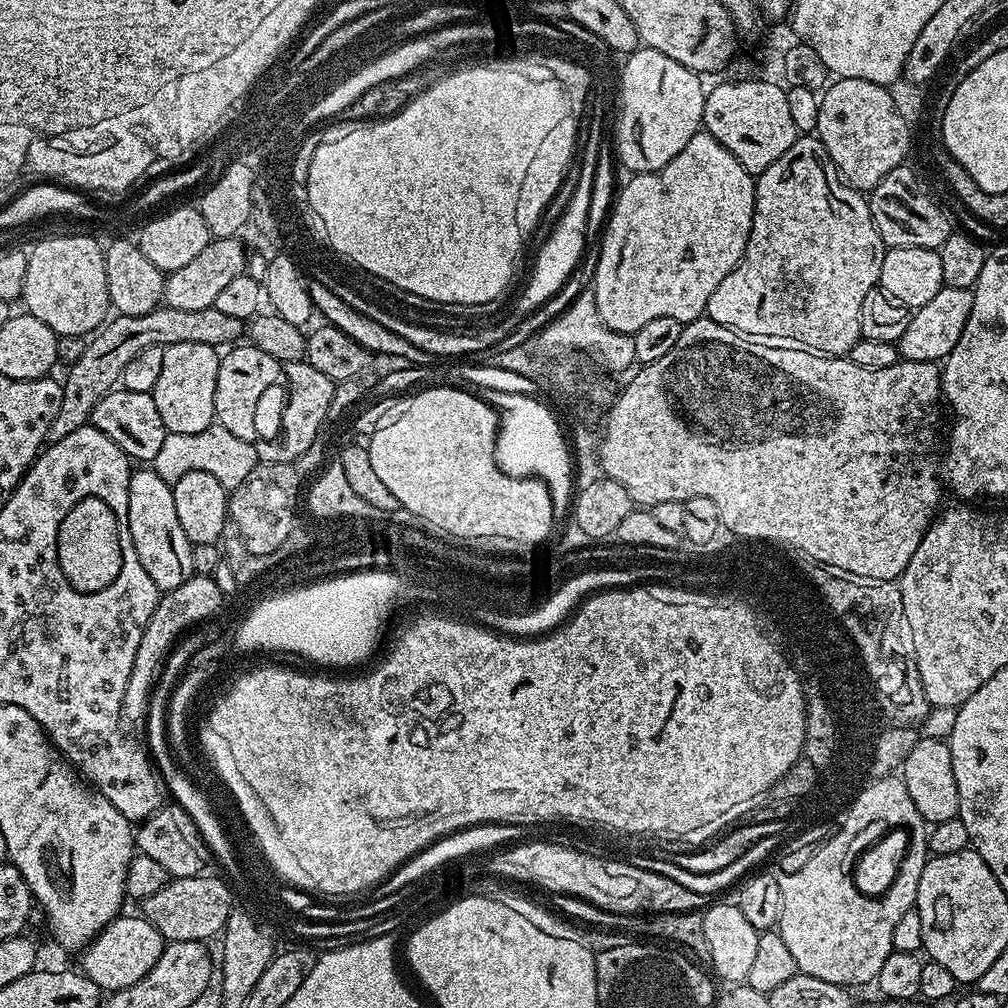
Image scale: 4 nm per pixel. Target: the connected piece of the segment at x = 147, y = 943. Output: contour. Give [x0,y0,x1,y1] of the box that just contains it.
[79,914,166,994]

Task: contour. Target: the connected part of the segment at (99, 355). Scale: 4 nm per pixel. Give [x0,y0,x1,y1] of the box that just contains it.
[48,306,246,441]

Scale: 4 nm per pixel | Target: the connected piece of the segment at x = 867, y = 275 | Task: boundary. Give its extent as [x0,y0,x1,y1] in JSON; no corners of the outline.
[706,150,886,356]

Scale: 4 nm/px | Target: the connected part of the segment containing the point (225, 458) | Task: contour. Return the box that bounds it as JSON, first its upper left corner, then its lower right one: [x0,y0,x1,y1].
[150,422,258,490]

